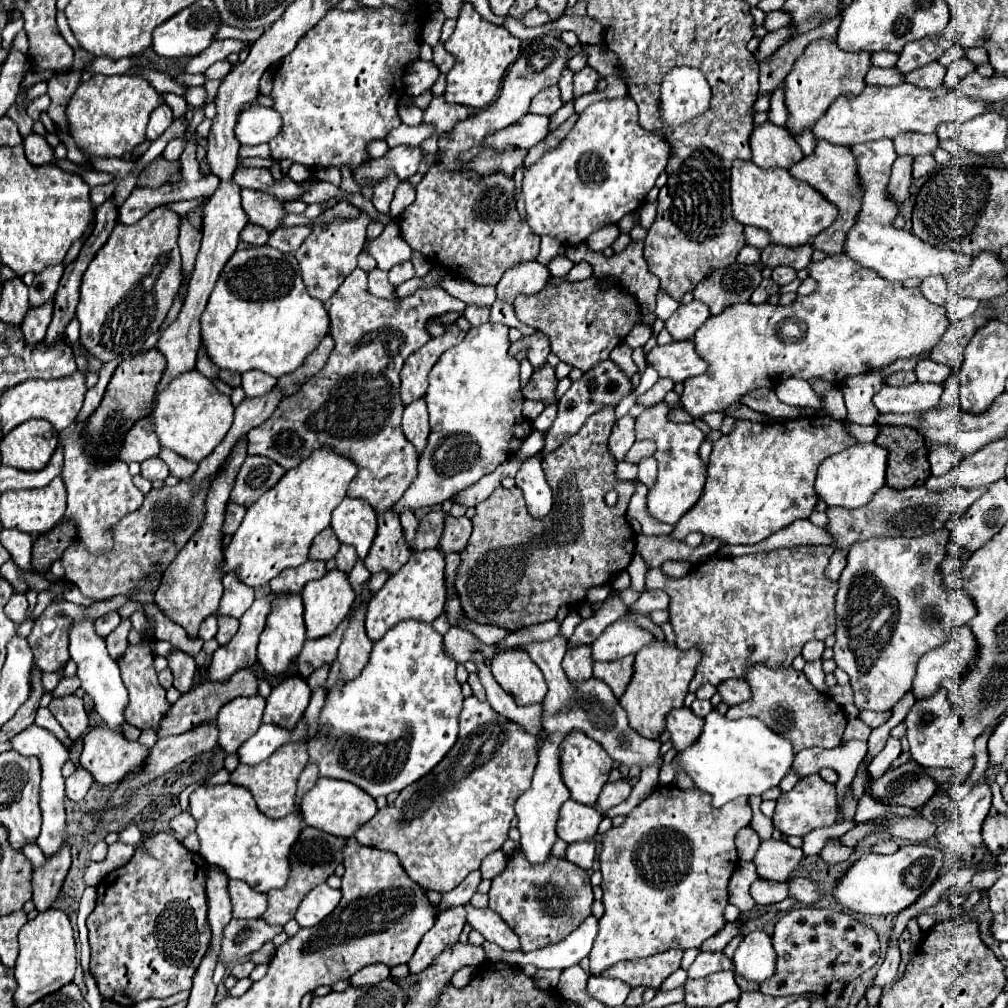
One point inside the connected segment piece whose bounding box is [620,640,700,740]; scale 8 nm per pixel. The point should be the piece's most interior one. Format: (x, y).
(662, 673)

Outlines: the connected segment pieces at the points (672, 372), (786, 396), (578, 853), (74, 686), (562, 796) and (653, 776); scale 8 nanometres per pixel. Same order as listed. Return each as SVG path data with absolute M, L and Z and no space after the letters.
M692 340L656 346L646 360L662 378L670 378L674 382L684 382L686 378L704 374L708 370L708 364L694 350Z
M788 378L786 382L778 384L774 388L776 396L780 402L790 404L790 406L812 406L820 410L820 398L812 390L812 386L806 380L800 378Z
M588 838L582 842L572 842L566 848L566 860L570 860L572 864L590 870L592 862L594 862L594 850L596 850L596 840Z
M74 676L74 678L62 678L60 684L56 686L56 690L52 692L52 696L54 698L62 698L62 696L68 696L68 694L74 694L74 690L78 690L78 688L80 688L78 676Z
M554 732L546 734L544 742L538 750L538 764L532 778L532 786L516 800L516 816L518 816L518 830L522 834L520 846L532 864L540 864L548 858L552 844L556 842L556 820L560 806L570 798L570 790L566 790L566 784L562 782L560 774L560 744L566 740L566 734Z
M652 764L652 766L648 766L648 768L642 770L640 780L638 780L638 784L634 786L632 794L628 796L628 800L624 800L624 802L618 804L618 806L612 806L612 808L606 810L602 816L614 818L614 816L618 816L618 814L628 814L628 812L636 806L638 800L646 798L646 796L656 788L656 784L658 784L658 768Z

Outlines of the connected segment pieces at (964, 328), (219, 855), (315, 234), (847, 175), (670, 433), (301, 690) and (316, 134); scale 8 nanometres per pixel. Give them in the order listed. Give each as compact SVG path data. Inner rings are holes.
M972 318L952 324L942 336L942 340L936 344L936 348L932 348L930 360L938 364L946 364L952 372L958 374L962 368L962 360L964 360L964 348L968 346L974 334L976 334L976 324Z
M230 782L214 788L196 788L190 796L188 810L196 820L196 834L200 836L202 844L200 856L208 864L222 868L232 880L256 884L256 892L262 894L286 886L290 876L290 848L302 832L300 814L288 814L280 820L270 820L258 812L248 790Z
M360 212L358 218L332 220L332 222L328 222L326 228L322 224L316 224L312 228L312 234L296 250L296 260L300 262L302 278L304 278L306 290L312 298L326 302L340 288L344 278L358 266L356 258L364 248L366 228L370 222L372 222L372 218L366 212Z
M818 140L816 144L816 150L812 156L806 156L802 158L800 164L792 166L790 174L798 180L804 180L808 182L812 188L816 188L824 198L828 198L832 204L836 204L840 208L840 218L824 232L820 232L816 238L814 238L814 248L818 250L824 250L826 254L838 254L844 250L844 238L846 238L846 232L852 228L852 224L856 222L856 216L860 212L860 206L862 206L862 188L860 188L860 180L858 180L858 166L856 166L856 160L850 152L850 148L846 146L836 146L836 144L830 144L826 140Z
M660 402L636 418L636 438L654 440L658 450L654 458L658 460L656 486L648 494L648 512L666 524L676 524L702 496L706 482L706 466L698 458L698 448L704 442L704 434L694 424L674 424L666 418L668 404Z
M284 678L276 688L272 688L272 694L266 698L262 722L294 730L294 726L304 716L304 710L310 702L310 694L312 692L304 678Z
M384 6L380 10L374 10L374 8L360 8L360 10L354 10L354 12L342 12L338 8L334 8L332 12L326 14L324 20L320 20L308 34L304 34L298 42L298 46L282 58L278 70L274 72L274 90L272 90L272 100L274 100L274 110L282 116L284 120L284 126L280 130L280 134L270 142L270 150L272 150L272 158L274 160L292 160L292 162L300 162L304 164L306 168L310 170L322 170L322 168L342 168L344 164L350 166L360 166L360 162L364 162L364 158L370 158L366 154L366 144L370 140L382 140L386 138L386 134L396 128L400 124L400 118L398 118L398 112L396 112L396 104L398 100L404 96L404 84L402 84L402 74L406 70L406 66L410 62L414 62L418 58L418 52L420 52L420 42L422 42L422 26L426 24L428 20L428 12L418 12L416 8L408 10L408 12L398 12L390 6Z

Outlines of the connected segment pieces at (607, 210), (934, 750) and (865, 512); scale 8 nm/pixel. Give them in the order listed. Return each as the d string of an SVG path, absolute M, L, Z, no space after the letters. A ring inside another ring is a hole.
M630 96L590 104L576 120L568 136L546 152L532 168L524 170L522 192L526 200L526 222L538 236L552 236L562 244L580 244L606 224L616 224L624 214L636 212L668 164L668 140L646 132L638 124L638 106Z
M942 688L928 700L918 700L910 714L906 716L908 726L908 742L910 742L910 754L912 758L922 766L960 766L962 760L970 758L974 754L974 740L966 734L964 726L960 724L958 712L950 706L948 692Z
M884 486L868 506L862 506L860 510L832 510L828 508L828 520L830 528L828 532L836 538L836 546L844 552L852 546L852 542L868 540L872 536L924 536L934 530L940 530L948 518L962 516L966 510L988 492L988 486L980 488L964 488L964 486L952 486L942 492L930 492L928 488L904 488L904 490L894 490Z

